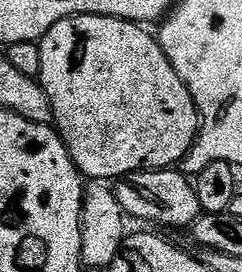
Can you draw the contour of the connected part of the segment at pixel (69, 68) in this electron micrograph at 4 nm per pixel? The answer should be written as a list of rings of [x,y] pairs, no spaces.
[[[67,16],[62,22],[50,26],[43,40],[39,41],[42,70],[38,79],[40,85],[46,90],[46,98],[50,98],[52,124],[60,133],[60,140],[66,146],[72,161],[75,162],[77,172],[89,181],[115,182],[131,172],[171,169],[183,161],[184,155],[192,148],[196,135],[200,133],[200,112],[196,109],[196,103],[186,82],[182,82],[182,78],[178,78],[178,70],[170,66],[170,58],[166,58],[159,39],[148,32],[151,31],[147,27],[134,24],[130,20],[119,20],[113,16]]]

